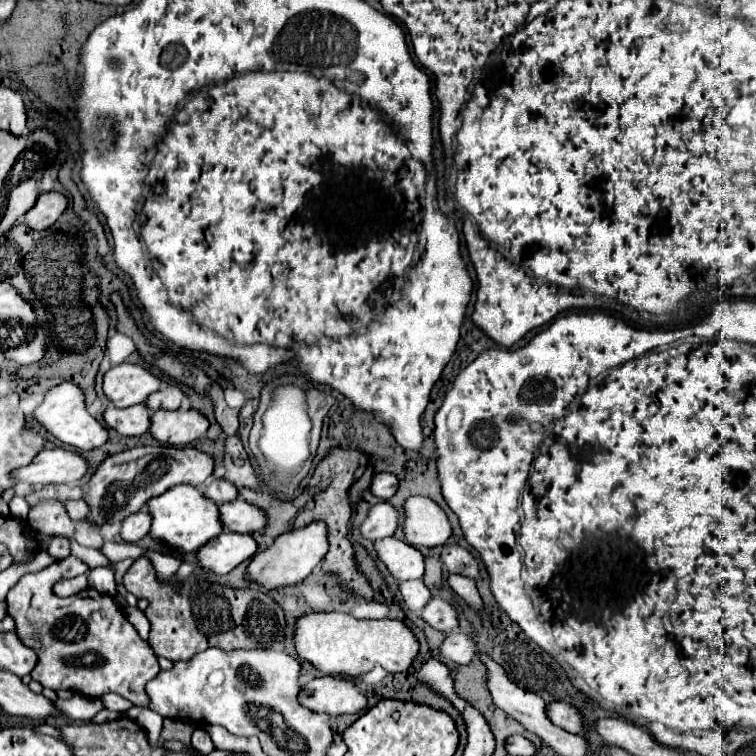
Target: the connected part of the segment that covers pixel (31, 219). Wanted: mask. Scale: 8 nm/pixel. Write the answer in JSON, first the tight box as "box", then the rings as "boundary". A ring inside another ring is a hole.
{"box":[24,191,68,229],"boundary":[[[56,191],[42,193],[38,197],[38,203],[26,213],[24,221],[32,229],[48,229],[58,221],[58,217],[66,211],[66,207],[68,207],[66,195],[56,193]]]}

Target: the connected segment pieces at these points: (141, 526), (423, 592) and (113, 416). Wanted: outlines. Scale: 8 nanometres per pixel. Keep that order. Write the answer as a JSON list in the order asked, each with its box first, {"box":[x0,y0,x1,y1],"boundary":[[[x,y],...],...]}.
[{"box":[120,509,152,543],"boundary":[[[142,509],[142,511],[138,511],[138,513],[128,515],[128,519],[124,519],[120,535],[122,535],[124,541],[134,543],[134,541],[142,539],[144,535],[148,535],[148,527],[150,527],[150,525],[152,525],[152,523],[150,523],[150,515],[148,515],[148,511]]]},{"box":[400,579,432,613],"boundary":[[[412,579],[412,581],[400,583],[400,597],[406,609],[420,613],[428,605],[428,599],[432,599],[432,591],[430,587],[426,587],[422,579]]]},{"box":[104,403,150,437],"boundary":[[[144,403],[136,407],[108,407],[104,411],[104,421],[108,429],[116,429],[122,437],[140,437],[148,431],[150,423],[150,411],[144,407]]]}]

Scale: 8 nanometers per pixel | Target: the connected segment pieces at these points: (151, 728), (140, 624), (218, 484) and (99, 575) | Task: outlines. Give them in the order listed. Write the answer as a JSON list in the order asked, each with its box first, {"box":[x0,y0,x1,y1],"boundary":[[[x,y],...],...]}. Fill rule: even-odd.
[{"box":[126,707,163,746],"boundary":[[[132,707],[126,712],[126,716],[136,721],[145,729],[152,746],[157,744],[162,730],[163,717],[149,708]]]},{"box":[124,607,150,641],"boundary":[[[126,607],[124,609],[124,615],[126,615],[126,619],[134,625],[134,629],[138,631],[138,635],[144,639],[144,641],[148,641],[148,635],[150,635],[150,621],[148,621],[148,617],[144,615],[144,611],[140,611],[138,607]]]},{"box":[204,479,238,505],"boundary":[[[216,479],[210,487],[206,487],[204,495],[210,497],[212,501],[216,501],[220,505],[220,503],[226,503],[226,501],[236,499],[238,497],[238,487],[234,483],[224,481],[224,479]]]},{"box":[88,567,116,595],"boundary":[[[94,567],[88,573],[88,585],[100,593],[114,595],[116,593],[116,583],[114,583],[114,573],[108,567]]]}]

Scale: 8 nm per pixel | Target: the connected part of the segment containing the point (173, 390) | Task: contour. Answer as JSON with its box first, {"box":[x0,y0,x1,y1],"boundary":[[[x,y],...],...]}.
{"box":[146,383,186,411],"boundary":[[[170,383],[170,385],[166,385],[164,389],[152,393],[152,395],[146,399],[146,405],[148,405],[152,411],[156,411],[158,407],[172,411],[172,409],[178,409],[178,407],[180,407],[180,403],[182,403],[184,397],[186,397],[186,393],[184,393],[176,383]]]}

